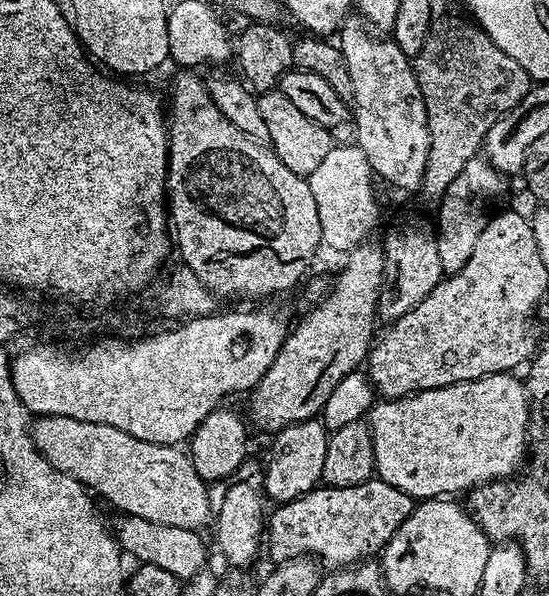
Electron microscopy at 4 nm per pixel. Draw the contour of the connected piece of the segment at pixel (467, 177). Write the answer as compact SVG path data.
M481 155L474 156L460 175L453 180L452 186L442 195L436 219L436 235L440 250L440 266L446 276L455 276L464 266L468 266L468 258L472 258L472 250L476 250L476 241L484 234L484 226L503 207L502 199L506 196L507 177L497 172L490 161Z

